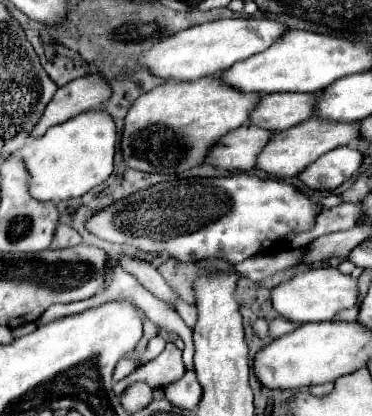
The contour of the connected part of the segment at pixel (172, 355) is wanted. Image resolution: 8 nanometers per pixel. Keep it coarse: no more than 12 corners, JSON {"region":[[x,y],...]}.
{"region":[[166,343],[156,359],[114,383],[120,397],[136,381],[152,389],[178,381],[186,369],[182,351]]}

